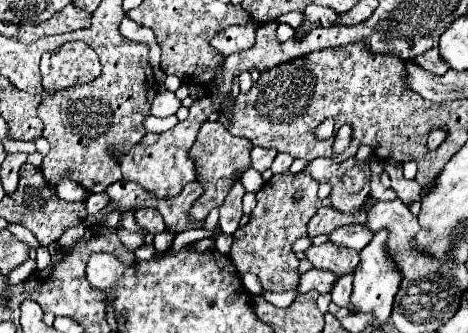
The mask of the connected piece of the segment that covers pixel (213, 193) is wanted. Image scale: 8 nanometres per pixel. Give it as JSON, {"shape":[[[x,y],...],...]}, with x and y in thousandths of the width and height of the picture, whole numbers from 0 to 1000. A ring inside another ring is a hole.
{"shape":[[[436,363],[427,375],[419,423],[402,459],[402,471],[419,495],[423,544],[432,556],[432,586],[419,598],[419,622],[406,622],[406,634],[402,634],[402,646],[415,664],[440,658],[440,646],[457,622],[470,622],[479,610],[479,592],[500,562],[500,520],[534,508],[534,453],[538,453],[538,429],[530,417],[513,417],[513,411],[500,411],[496,399],[487,399],[487,387],[470,363],[457,363],[457,369]]]}

